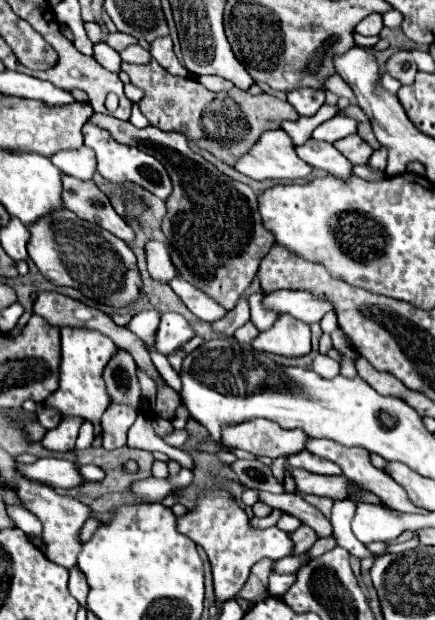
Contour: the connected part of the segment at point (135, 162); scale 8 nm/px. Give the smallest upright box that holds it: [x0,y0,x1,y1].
[82,124,172,200]

